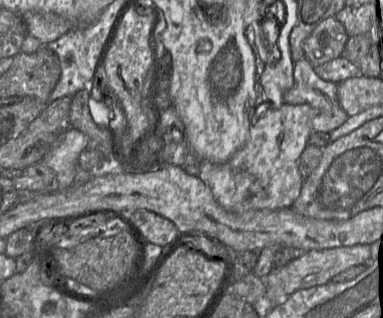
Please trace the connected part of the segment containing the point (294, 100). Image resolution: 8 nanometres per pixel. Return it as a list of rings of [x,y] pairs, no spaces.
[[[300,59],[294,63],[293,76],[294,86],[284,94],[284,102],[291,105],[307,104],[315,109],[312,131],[331,133],[347,120],[349,116],[341,108],[337,98],[337,84],[321,79],[307,59]]]

